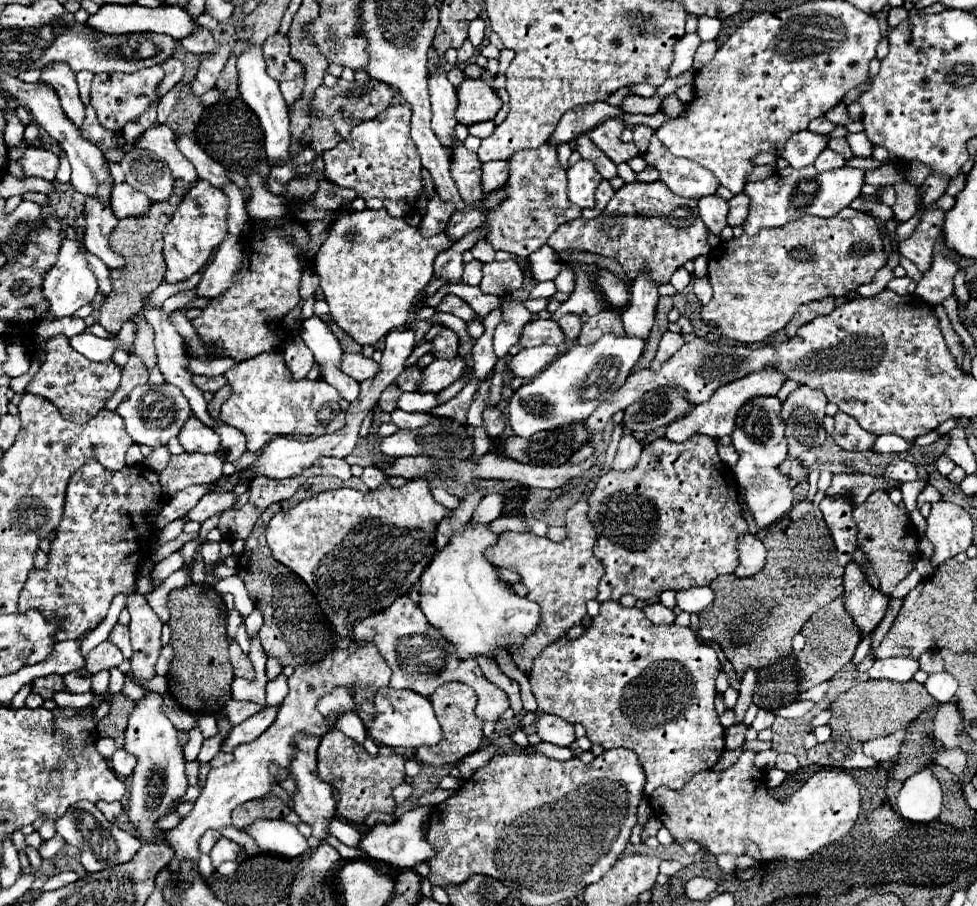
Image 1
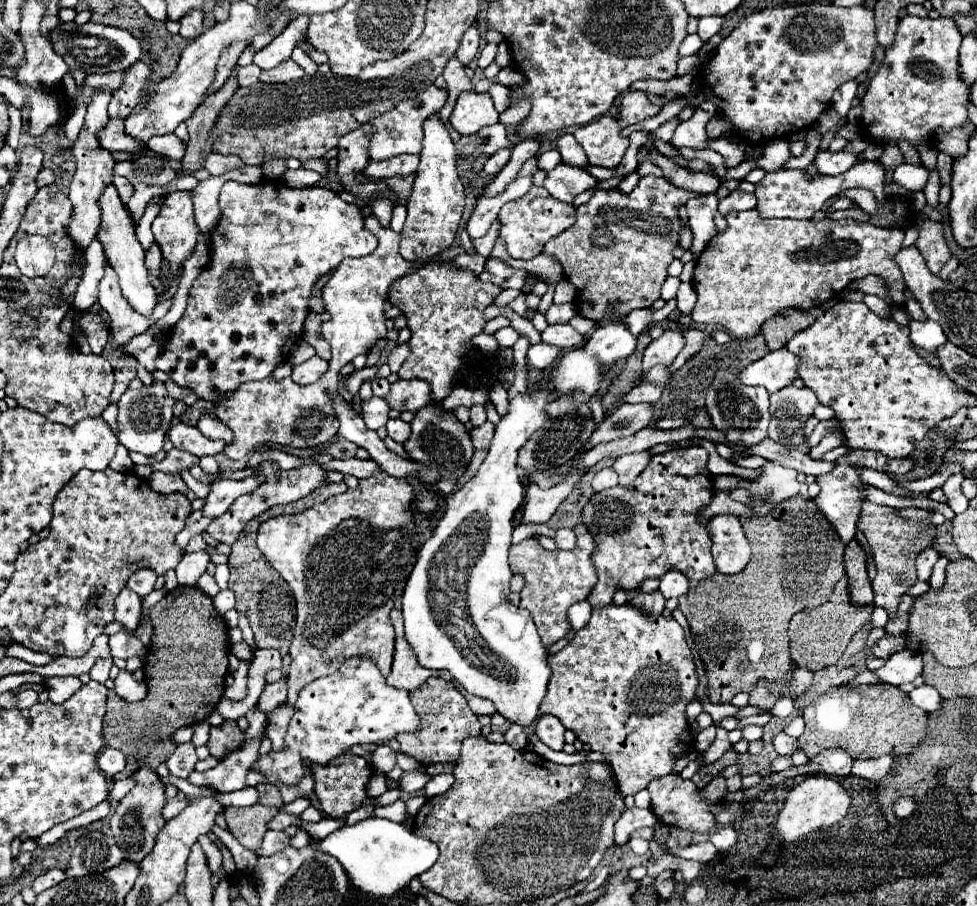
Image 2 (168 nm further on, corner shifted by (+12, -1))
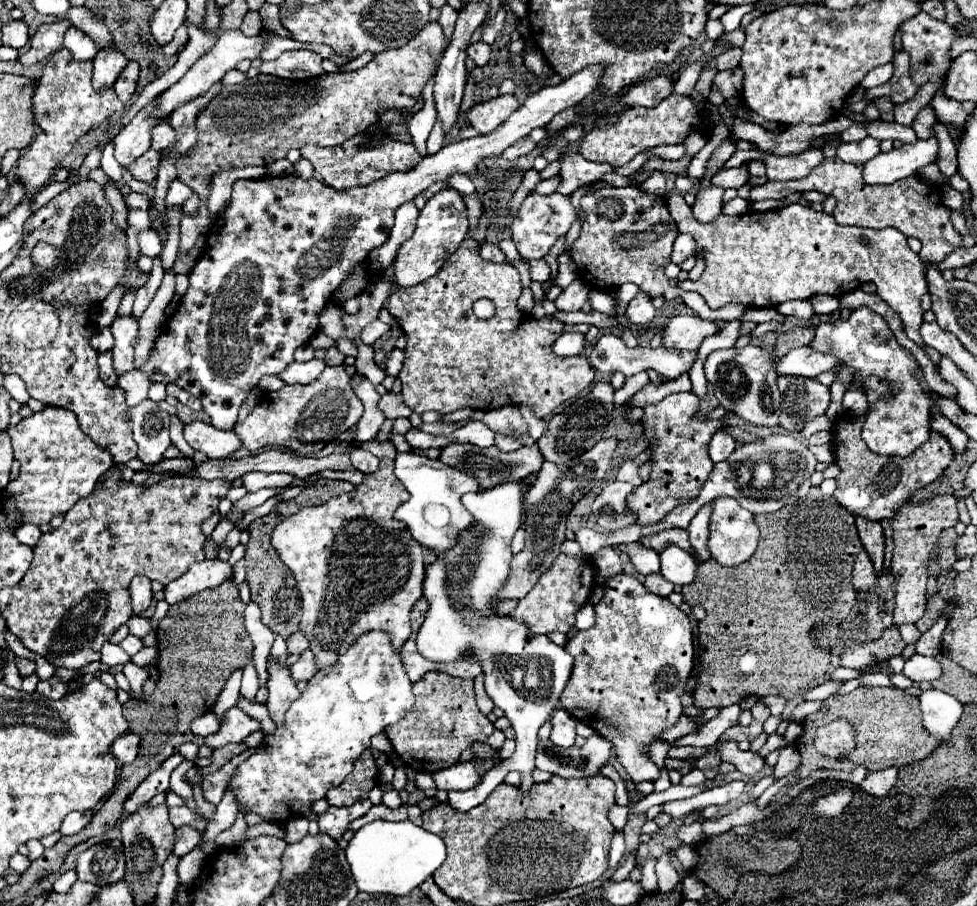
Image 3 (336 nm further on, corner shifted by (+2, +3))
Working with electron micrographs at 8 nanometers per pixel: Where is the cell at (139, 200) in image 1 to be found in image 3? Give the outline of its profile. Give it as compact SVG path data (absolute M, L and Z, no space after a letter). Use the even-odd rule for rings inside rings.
M149 149L145 155L141 155L137 159L137 165L133 165L131 175L135 179L139 179L139 181L155 181L157 169L159 169L159 161L161 161L161 151Z

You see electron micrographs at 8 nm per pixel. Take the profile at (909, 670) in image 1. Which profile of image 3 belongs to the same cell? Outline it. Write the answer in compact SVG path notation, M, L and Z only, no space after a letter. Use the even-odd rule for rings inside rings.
M913 655L907 663L905 663L905 669L903 673L915 681L915 683L923 683L923 681L935 681L941 677L941 665L937 659L933 657L925 657L925 655Z

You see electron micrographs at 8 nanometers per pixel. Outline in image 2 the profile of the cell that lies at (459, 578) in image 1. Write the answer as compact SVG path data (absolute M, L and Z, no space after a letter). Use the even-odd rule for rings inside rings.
M609 321L603 327L597 327L591 337L587 337L585 345L565 351L551 369L545 385L533 387L527 393L517 395L509 401L507 413L497 423L487 459L479 467L477 475L463 485L463 489L447 497L445 515L433 529L433 535L421 547L417 563L403 591L405 637L413 647L417 661L427 669L447 669L469 693L491 699L501 715L523 727L537 719L539 703L545 697L551 669L547 665L547 651L543 649L531 613L521 611L507 599L511 593L509 579L513 575L507 563L507 551L513 531L511 521L517 507L523 503L525 491L517 473L517 451L537 429L541 429L543 421L547 419L545 407L551 401L561 397L573 397L577 405L589 403L601 387L603 369L611 369L625 361L635 351L635 343L635 337L627 331L623 321Z

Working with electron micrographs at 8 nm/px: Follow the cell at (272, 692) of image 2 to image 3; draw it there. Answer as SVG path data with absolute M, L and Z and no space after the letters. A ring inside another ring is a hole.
M307 649L307 651L303 651L303 653L301 653L299 661L297 661L295 665L291 665L291 677L293 677L295 681L301 681L301 679L309 681L315 673L317 673L315 657L313 657L313 651L311 651L311 649Z

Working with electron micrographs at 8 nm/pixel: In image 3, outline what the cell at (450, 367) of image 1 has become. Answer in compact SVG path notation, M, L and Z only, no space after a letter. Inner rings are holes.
M393 393L383 395L377 407L387 419L399 419L399 417L409 417L411 415L411 409L401 401L401 395L393 395Z

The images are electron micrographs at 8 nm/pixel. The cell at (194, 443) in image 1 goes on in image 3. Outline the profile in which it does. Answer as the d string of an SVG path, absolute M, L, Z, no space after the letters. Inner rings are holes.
M193 421L185 425L185 439L195 451L203 451L211 459L229 457L241 447L241 439L233 429L219 431L203 421Z

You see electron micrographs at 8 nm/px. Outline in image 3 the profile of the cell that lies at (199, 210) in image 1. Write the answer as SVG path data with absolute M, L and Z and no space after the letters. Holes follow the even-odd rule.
M175 179L167 191L167 207L171 205L183 205L187 201L187 197L193 193L191 187L187 187L183 181Z

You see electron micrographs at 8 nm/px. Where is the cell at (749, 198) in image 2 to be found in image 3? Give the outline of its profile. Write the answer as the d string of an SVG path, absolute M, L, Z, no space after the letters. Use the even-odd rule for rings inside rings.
M839 157L823 159L805 179L793 181L767 181L761 187L751 189L751 201L783 199L795 191L819 191L837 199L833 217L841 225L859 225L871 229L895 227L907 237L917 237L923 243L923 261L937 263L949 253L961 247L961 235L951 223L951 211L943 205L943 187L925 183L921 177L911 175L895 181L893 185L867 185L863 181L863 165L843 163Z

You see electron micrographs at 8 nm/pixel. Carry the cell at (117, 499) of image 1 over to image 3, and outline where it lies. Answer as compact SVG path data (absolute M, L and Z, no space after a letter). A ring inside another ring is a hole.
M117 469L105 471L107 479L65 513L63 525L41 535L33 547L35 557L31 567L19 585L3 591L1 615L7 619L7 629L29 651L45 657L55 669L81 669L101 659L103 643L131 617L129 583L135 575L145 575L167 585L181 577L191 563L205 559L207 537L201 531L201 523L217 511L221 499L225 499L227 491L233 487L233 481L225 479L197 481L189 477L171 477L145 489L131 481L121 483L119 475L121 471Z

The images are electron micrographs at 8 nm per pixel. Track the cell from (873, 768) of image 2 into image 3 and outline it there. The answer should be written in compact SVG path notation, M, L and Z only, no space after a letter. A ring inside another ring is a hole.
M889 767L883 771L869 773L859 787L873 797L885 797L889 789L895 785L895 781L897 781L897 767Z

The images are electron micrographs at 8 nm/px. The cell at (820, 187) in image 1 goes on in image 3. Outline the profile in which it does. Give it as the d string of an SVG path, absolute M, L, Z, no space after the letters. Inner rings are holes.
M917 139L911 145L903 145L901 149L893 149L889 153L879 153L871 161L865 163L863 179L869 185L891 185L893 181L915 175L917 169L937 163L939 159L939 141Z

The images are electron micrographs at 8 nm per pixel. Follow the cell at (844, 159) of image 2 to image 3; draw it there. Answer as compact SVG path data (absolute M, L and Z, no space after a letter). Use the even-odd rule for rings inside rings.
M865 137L863 141L857 143L841 143L837 147L837 157L845 163L865 163L869 159L873 159L875 155L879 155L879 139L873 137Z

